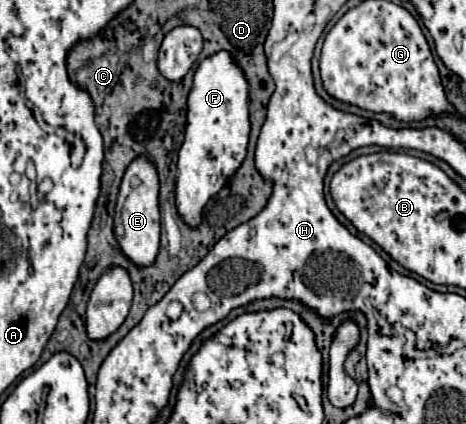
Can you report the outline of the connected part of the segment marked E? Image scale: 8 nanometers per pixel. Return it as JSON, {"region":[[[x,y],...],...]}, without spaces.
{"region":[[[138,155],[126,169],[120,193],[116,201],[116,215],[114,215],[114,233],[116,239],[126,253],[128,259],[132,259],[136,265],[152,265],[158,247],[160,247],[160,209],[158,209],[158,195],[160,195],[160,183],[158,183],[158,171],[156,165],[146,159],[144,155]]]}

